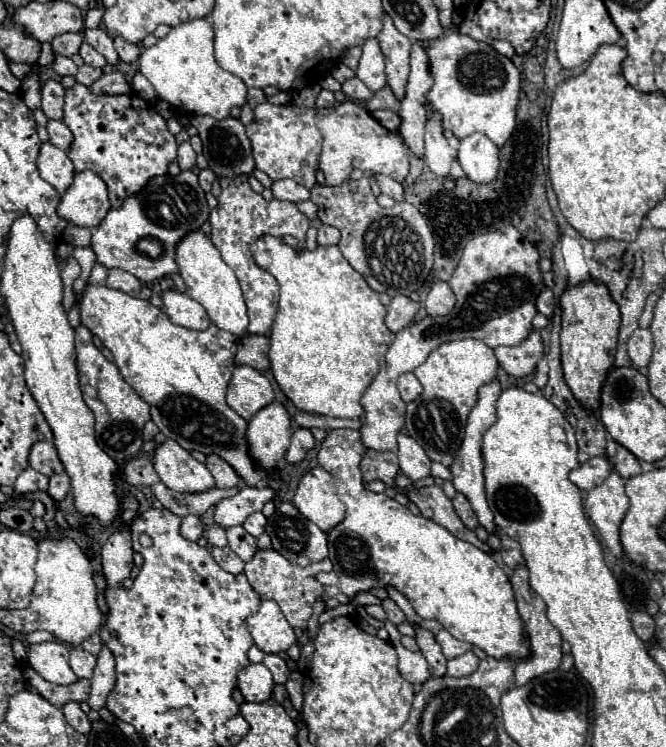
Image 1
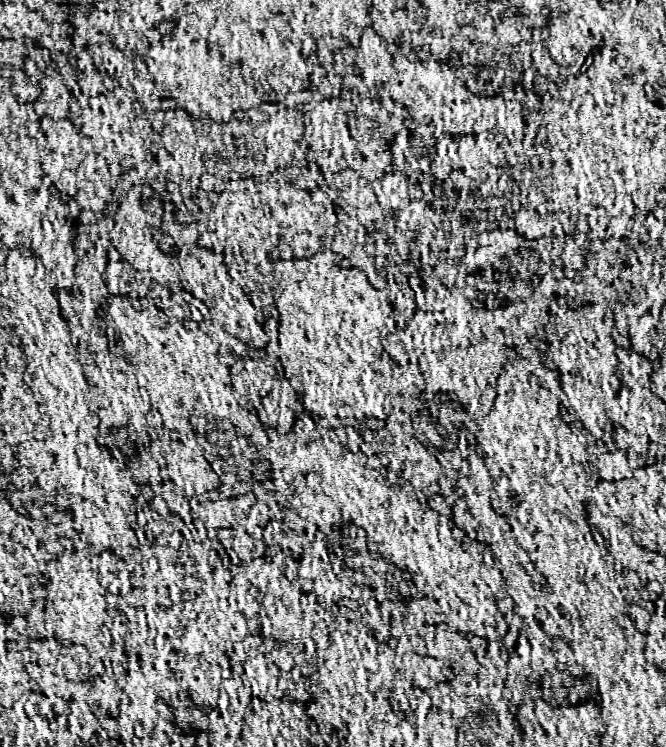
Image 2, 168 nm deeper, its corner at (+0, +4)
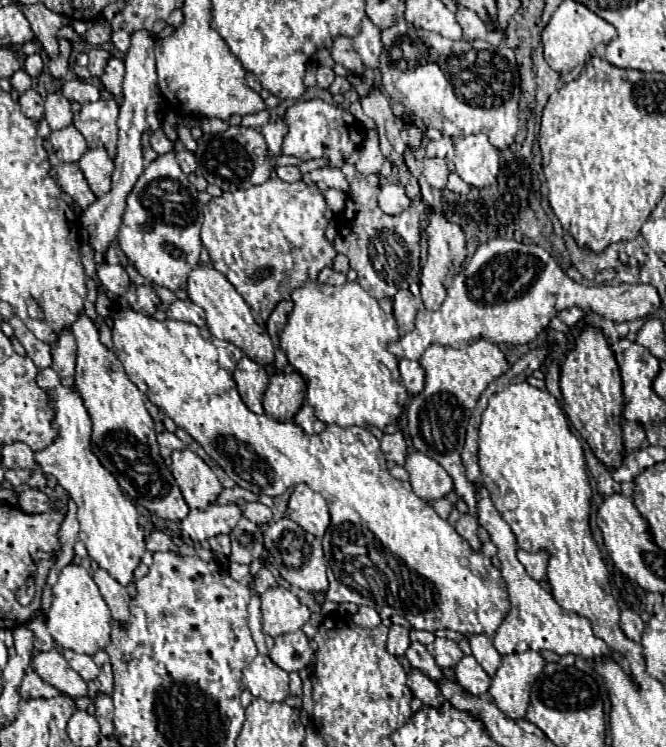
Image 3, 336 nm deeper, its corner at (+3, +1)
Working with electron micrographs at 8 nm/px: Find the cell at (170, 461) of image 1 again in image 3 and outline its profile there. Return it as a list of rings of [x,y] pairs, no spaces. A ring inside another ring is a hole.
[[[190,449],[172,453],[172,475],[190,509],[208,507],[222,491],[218,477],[212,469]]]

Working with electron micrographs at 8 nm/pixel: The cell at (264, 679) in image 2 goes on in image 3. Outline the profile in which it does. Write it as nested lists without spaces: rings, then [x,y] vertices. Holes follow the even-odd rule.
[[[256,655],[254,661],[242,669],[242,681],[254,697],[264,701],[284,701],[290,695],[288,673],[276,667],[266,655]]]

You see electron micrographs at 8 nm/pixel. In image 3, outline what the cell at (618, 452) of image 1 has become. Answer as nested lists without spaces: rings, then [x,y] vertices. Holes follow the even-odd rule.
[[[624,423],[622,427],[622,439],[624,439],[624,449],[626,451],[636,451],[642,447],[642,443],[646,441],[644,435],[644,427],[640,423]]]

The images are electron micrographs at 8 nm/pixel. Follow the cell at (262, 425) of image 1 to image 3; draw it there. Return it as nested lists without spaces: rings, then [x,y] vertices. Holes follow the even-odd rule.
[[[276,373],[270,377],[270,385],[264,393],[264,413],[280,423],[288,423],[294,419],[296,411],[302,407],[306,397],[304,379],[294,373]]]

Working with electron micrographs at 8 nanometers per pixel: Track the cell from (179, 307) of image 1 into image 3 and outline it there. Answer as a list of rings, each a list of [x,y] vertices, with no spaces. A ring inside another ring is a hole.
[[[190,299],[186,301],[176,301],[172,303],[168,309],[166,309],[166,317],[168,319],[178,319],[178,321],[188,321],[188,323],[194,323],[198,327],[202,327],[206,321],[204,321],[204,309],[198,307],[196,303],[192,303]]]

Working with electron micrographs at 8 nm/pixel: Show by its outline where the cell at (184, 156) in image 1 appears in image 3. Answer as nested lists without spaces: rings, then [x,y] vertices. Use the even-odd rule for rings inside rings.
[[[188,149],[176,151],[176,161],[178,161],[178,165],[182,167],[182,171],[184,171],[186,175],[190,175],[190,173],[196,171],[196,159],[194,159],[194,155],[192,155]]]

